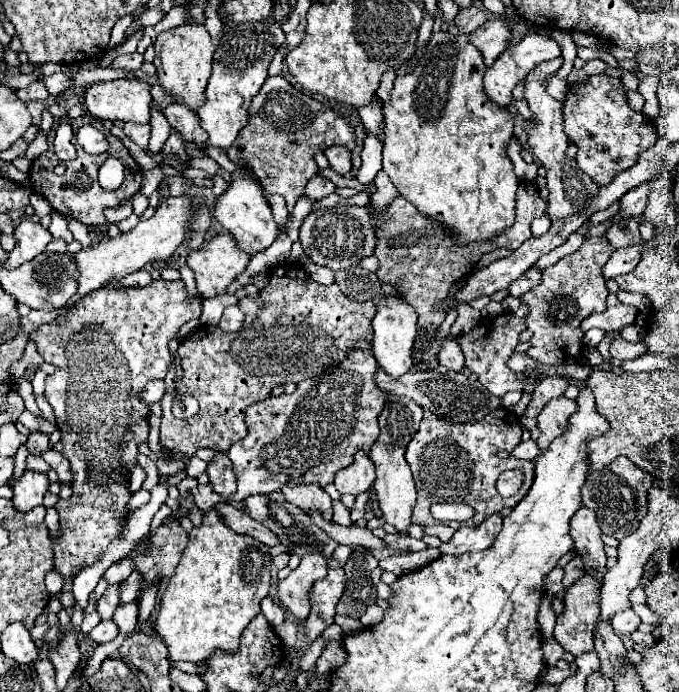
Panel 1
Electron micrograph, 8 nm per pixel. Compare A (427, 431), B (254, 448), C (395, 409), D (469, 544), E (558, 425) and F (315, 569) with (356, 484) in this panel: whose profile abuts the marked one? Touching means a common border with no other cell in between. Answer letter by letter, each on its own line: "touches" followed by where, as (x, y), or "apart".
A: apart
B: touches (350, 464)
C: touches (374, 469)
D: apart
E: apart
F: apart

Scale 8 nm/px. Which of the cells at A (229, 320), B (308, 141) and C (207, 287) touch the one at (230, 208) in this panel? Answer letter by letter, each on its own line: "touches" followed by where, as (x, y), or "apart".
A: apart
B: touches (254, 177)
C: touches (237, 244)

